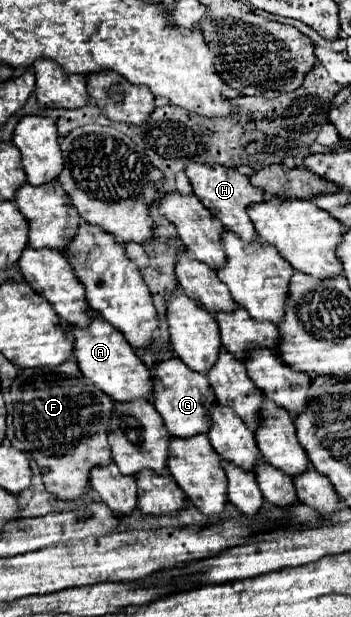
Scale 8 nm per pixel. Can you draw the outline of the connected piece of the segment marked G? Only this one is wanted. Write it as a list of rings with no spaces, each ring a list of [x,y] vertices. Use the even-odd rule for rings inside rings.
[[[160,352],[156,356],[152,404],[160,412],[160,416],[164,418],[164,424],[166,424],[166,428],[168,428],[168,432],[172,436],[176,436],[176,438],[192,438],[196,434],[206,434],[208,428],[210,428],[208,410],[214,404],[214,400],[216,398],[212,396],[212,388],[210,388],[206,376],[190,370],[172,352]]]

